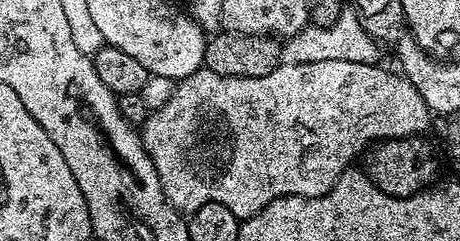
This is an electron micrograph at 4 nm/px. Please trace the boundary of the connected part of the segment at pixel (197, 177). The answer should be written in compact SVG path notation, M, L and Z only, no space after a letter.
M313 61L301 65L289 65L283 63L273 68L269 73L261 77L229 77L216 71L200 69L189 77L178 80L175 84L173 97L165 105L161 105L141 124L141 138L143 148L149 153L153 165L157 169L157 177L161 181L161 189L165 193L167 202L175 206L180 213L190 213L201 209L201 205L210 203L223 203L229 213L233 213L240 221L253 217L265 209L274 199L280 199L286 195L304 195L305 197L317 197L327 195L329 189L343 172L350 168L356 161L355 155L362 156L372 145L385 139L409 139L419 137L423 131L432 126L433 112L427 107L420 93L414 88L402 74L386 71L375 63L358 63L357 61Z

